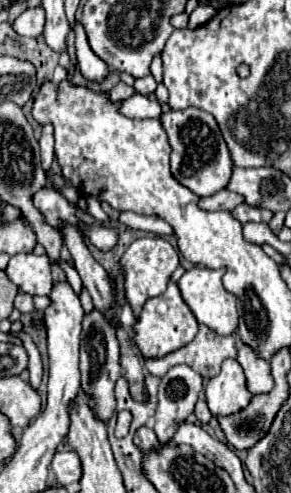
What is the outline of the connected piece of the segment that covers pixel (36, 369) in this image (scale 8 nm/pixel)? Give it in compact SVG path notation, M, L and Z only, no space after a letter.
M19 332L17 336L23 340L23 346L25 346L27 356L29 356L29 366L27 366L29 374L31 374L29 384L37 390L37 388L39 388L39 384L41 384L41 376L43 376L43 366L41 366L41 356L39 356L39 350L35 348L35 344L33 344L31 336L27 336L25 332Z

